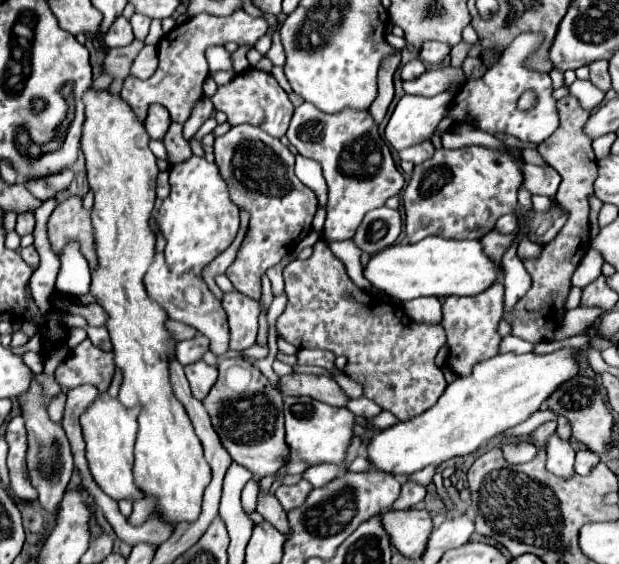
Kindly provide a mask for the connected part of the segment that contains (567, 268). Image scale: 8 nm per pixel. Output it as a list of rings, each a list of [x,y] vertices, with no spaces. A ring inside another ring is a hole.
[[[572,94],[558,100],[556,108],[560,114],[560,126],[550,138],[546,138],[538,146],[538,152],[562,176],[562,182],[554,200],[562,210],[568,212],[568,220],[558,232],[558,236],[542,246],[542,252],[536,258],[522,260],[524,268],[532,276],[532,286],[524,294],[524,298],[520,298],[520,302],[514,306],[514,310],[504,314],[504,320],[510,322],[512,326],[512,334],[532,344],[554,340],[554,332],[558,324],[562,324],[562,316],[566,314],[566,298],[572,288],[570,278],[590,248],[588,198],[594,194],[592,184],[596,180],[596,158],[592,152],[592,140],[584,132],[584,124],[590,118],[590,112],[584,110],[578,104],[578,98]],[[534,308],[536,308],[536,320],[534,320]]]

